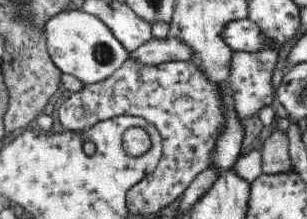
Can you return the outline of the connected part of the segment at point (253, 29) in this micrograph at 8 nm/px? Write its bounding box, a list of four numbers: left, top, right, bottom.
[221,17,269,53]

